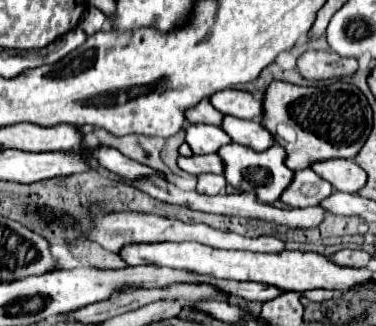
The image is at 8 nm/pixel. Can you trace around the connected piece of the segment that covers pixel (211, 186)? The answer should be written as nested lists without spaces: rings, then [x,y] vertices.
[[[199,175],[199,183],[197,183],[197,191],[205,193],[205,195],[219,195],[225,191],[225,177],[223,175]]]

